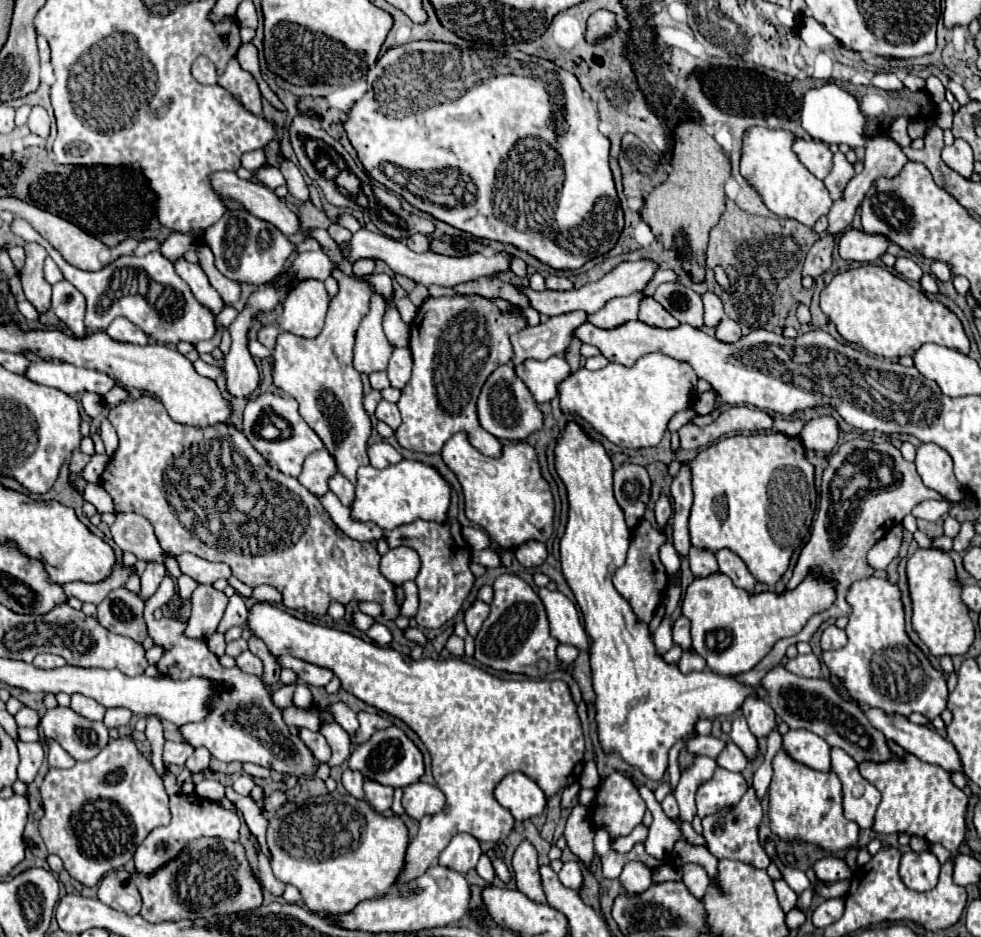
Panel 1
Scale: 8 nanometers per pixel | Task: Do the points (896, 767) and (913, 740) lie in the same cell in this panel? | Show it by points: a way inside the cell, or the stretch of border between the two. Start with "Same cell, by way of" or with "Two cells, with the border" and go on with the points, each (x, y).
Two cells, with the border (886, 739), (894, 740), (907, 752), (917, 756), (921, 762), (940, 766), (951, 774)

